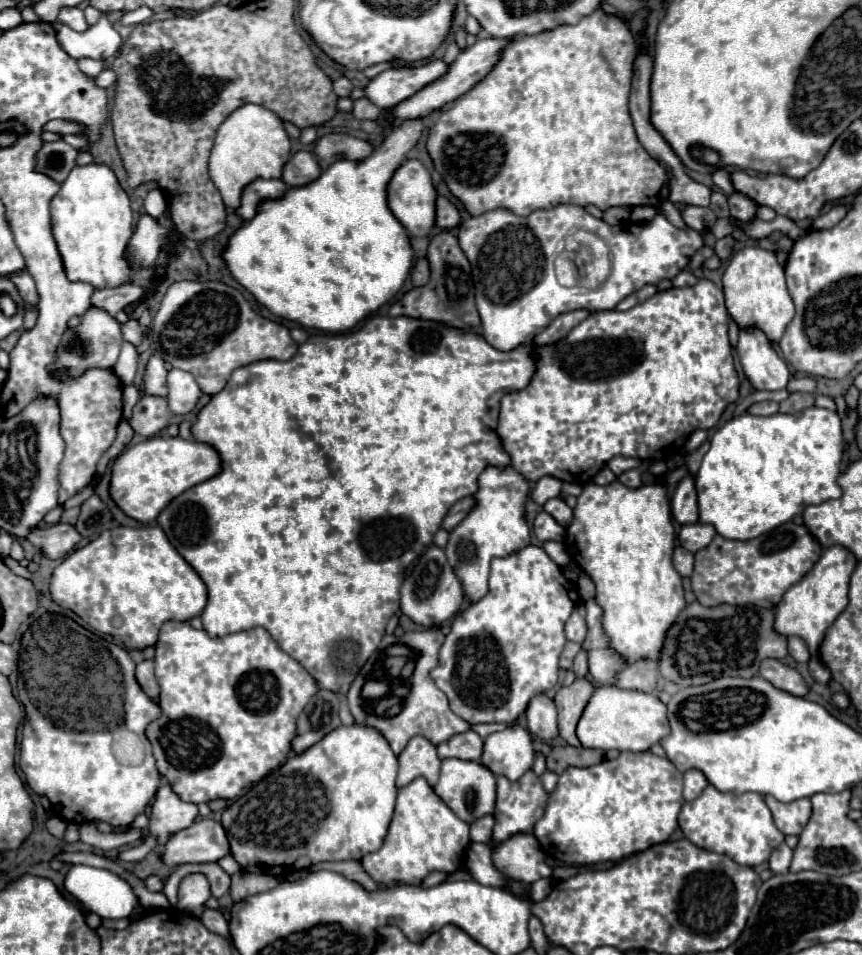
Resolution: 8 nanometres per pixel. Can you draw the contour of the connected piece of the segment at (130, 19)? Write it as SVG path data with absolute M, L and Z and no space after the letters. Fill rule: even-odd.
M140 7L140 9L136 9L136 11L124 13L122 23L124 23L124 25L138 25L138 23L148 21L152 15L154 15L154 11L152 11L150 7Z

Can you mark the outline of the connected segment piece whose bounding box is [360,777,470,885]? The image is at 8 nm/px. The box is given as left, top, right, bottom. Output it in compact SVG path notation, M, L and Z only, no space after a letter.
M416 777L410 785L398 789L396 811L382 849L364 855L360 863L378 885L418 885L430 871L454 873L462 865L468 845L468 823L446 807L424 777Z

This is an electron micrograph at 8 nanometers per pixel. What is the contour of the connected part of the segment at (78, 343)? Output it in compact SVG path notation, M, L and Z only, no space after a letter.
M90 307L82 317L80 323L72 329L66 329L62 335L62 341L56 349L56 361L48 367L52 375L56 375L60 369L66 369L70 377L80 377L84 371L100 367L100 369L112 369L118 355L120 355L122 335L120 335L120 323L104 309Z

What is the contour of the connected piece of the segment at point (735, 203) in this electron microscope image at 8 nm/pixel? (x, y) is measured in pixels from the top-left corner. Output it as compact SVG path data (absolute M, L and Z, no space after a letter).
M738 191L730 195L728 203L730 203L730 215L734 219L738 219L738 221L750 221L756 215L758 205L750 197L746 197L746 195L738 193Z

